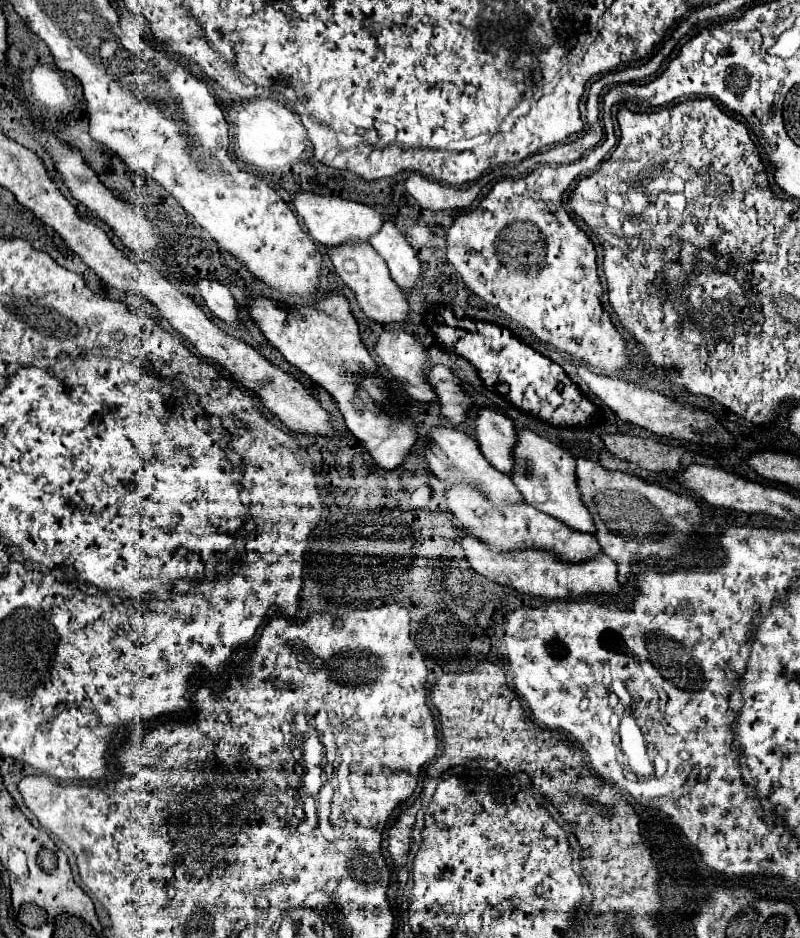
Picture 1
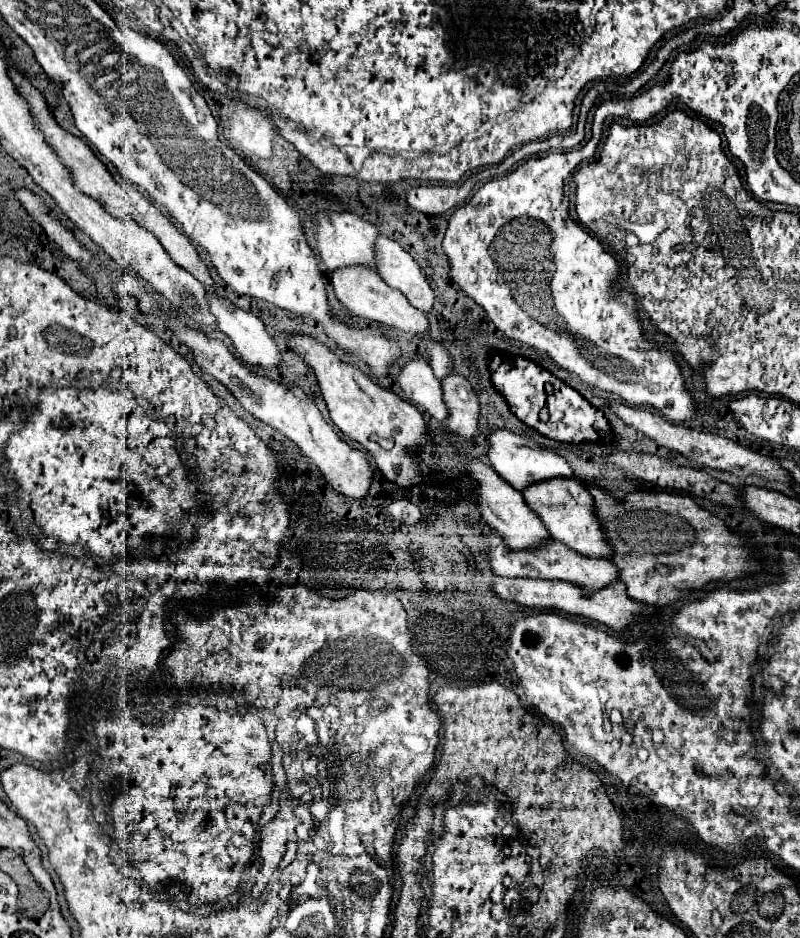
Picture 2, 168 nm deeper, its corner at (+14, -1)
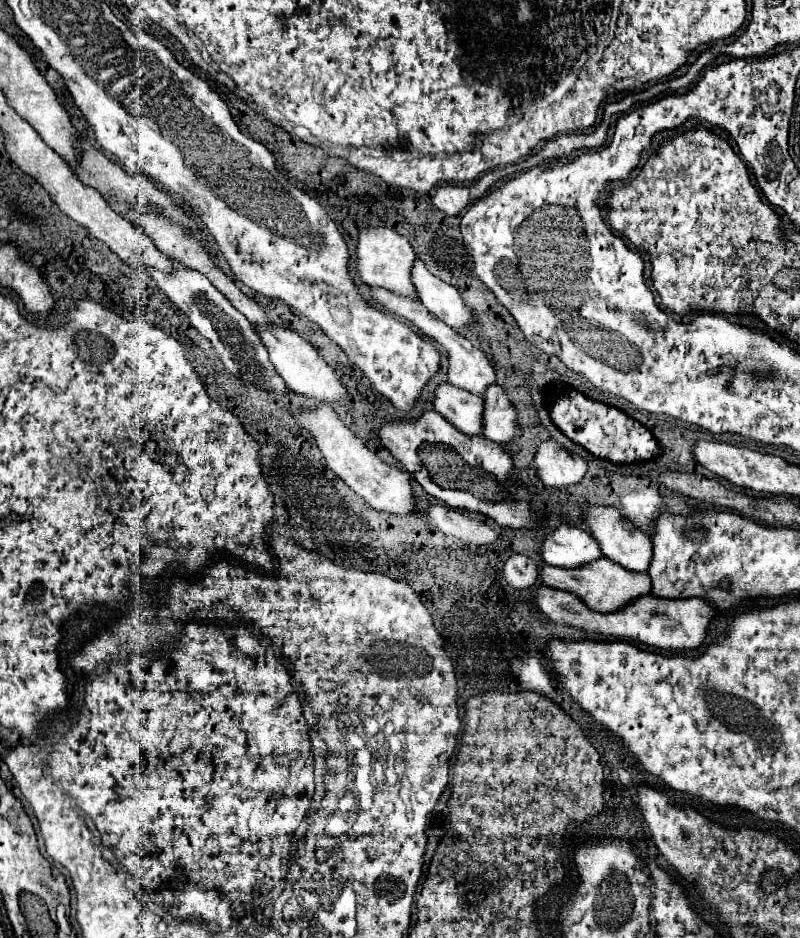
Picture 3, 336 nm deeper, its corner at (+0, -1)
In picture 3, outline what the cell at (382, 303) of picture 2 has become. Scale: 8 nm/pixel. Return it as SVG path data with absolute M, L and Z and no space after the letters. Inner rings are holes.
M370 288L370 294L372 294L372 298L376 300L376 304L378 304L380 308L384 308L386 312L392 312L392 314L396 314L396 316L406 318L406 320L412 322L424 336L436 340L436 342L446 350L446 354L448 354L448 382L450 382L452 386L458 386L458 388L462 388L462 390L468 390L468 392L472 392L472 394L476 394L476 396L484 396L486 388L492 386L492 384L496 384L496 370L494 370L492 364L488 362L486 354L484 354L482 350L474 348L470 340L466 340L464 336L460 336L458 332L454 332L450 326L444 326L444 322L440 322L436 316L428 314L428 310L424 310L424 306L422 306L420 302L410 300L410 298L400 298L400 296L396 296L396 294L388 292L388 290L376 290L376 288Z

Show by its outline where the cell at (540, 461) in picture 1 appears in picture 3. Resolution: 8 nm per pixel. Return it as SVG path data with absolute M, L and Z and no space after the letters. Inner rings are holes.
M590 506L586 508L586 520L590 534L598 540L600 548L604 550L604 554L624 566L626 570L632 572L648 572L650 568L650 560L652 560L652 540L648 534L642 534L640 530L636 530L636 526L632 526L632 522L626 522L624 518L620 518L618 510L612 506Z

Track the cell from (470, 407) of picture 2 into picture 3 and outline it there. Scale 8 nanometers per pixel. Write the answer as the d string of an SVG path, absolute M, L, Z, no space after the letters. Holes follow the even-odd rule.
M490 386L484 396L484 436L498 444L520 436L518 412L500 386Z

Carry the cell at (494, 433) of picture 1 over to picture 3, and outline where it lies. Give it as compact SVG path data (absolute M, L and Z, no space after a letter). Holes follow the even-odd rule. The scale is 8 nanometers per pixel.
M548 440L538 448L534 456L534 464L538 468L540 480L546 486L578 484L588 470L588 464L584 458L570 454L554 440Z

